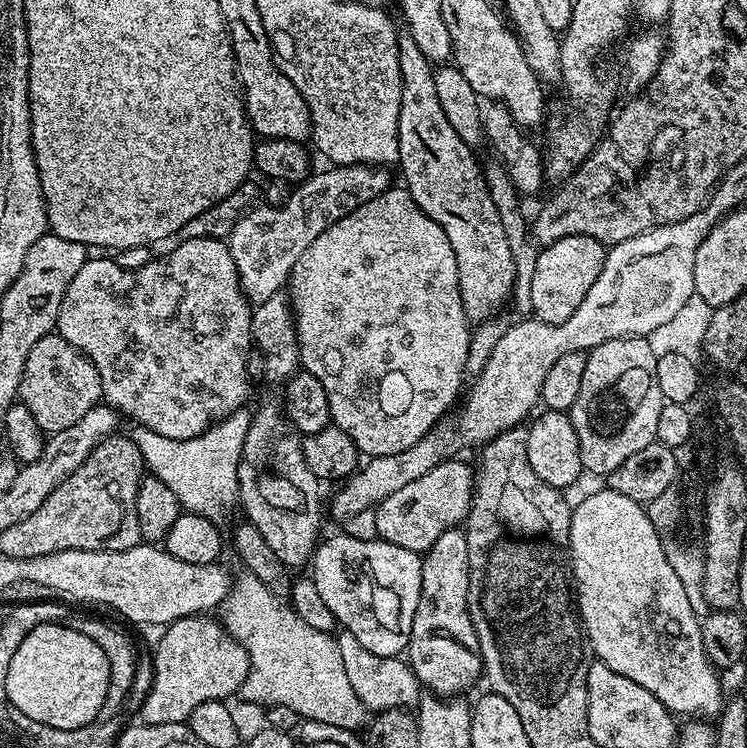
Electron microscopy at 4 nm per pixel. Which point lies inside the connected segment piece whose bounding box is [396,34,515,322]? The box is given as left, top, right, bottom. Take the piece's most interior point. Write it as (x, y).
(441, 173)

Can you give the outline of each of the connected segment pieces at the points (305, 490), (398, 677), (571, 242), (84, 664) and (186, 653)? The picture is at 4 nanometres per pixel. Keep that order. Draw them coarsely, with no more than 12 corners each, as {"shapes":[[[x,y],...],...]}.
{"shapes":[[[255,409],[239,503],[284,567],[309,563],[321,481],[301,433]],[[349,631],[335,640],[367,711],[411,709],[422,685],[397,656],[372,654]],[[567,236],[539,249],[531,315],[561,324],[604,269],[605,245]],[[67,623],[10,658],[17,713],[72,731],[110,685],[102,647]],[[183,616],[154,645],[145,724],[235,697],[248,655],[219,619]]]}

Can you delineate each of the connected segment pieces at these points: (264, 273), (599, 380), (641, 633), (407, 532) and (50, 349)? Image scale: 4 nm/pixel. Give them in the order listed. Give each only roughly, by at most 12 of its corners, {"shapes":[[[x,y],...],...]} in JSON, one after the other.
{"shapes":[[[384,166],[309,175],[226,237],[244,297],[281,295],[322,230],[390,187]],[[642,336],[587,353],[570,413],[585,473],[656,440],[665,398]],[[574,504],[591,655],[684,718],[726,696],[645,505]],[[445,458],[376,505],[377,537],[425,553],[463,525],[473,465]],[[59,334],[38,338],[18,400],[44,433],[101,403],[100,375]]]}

